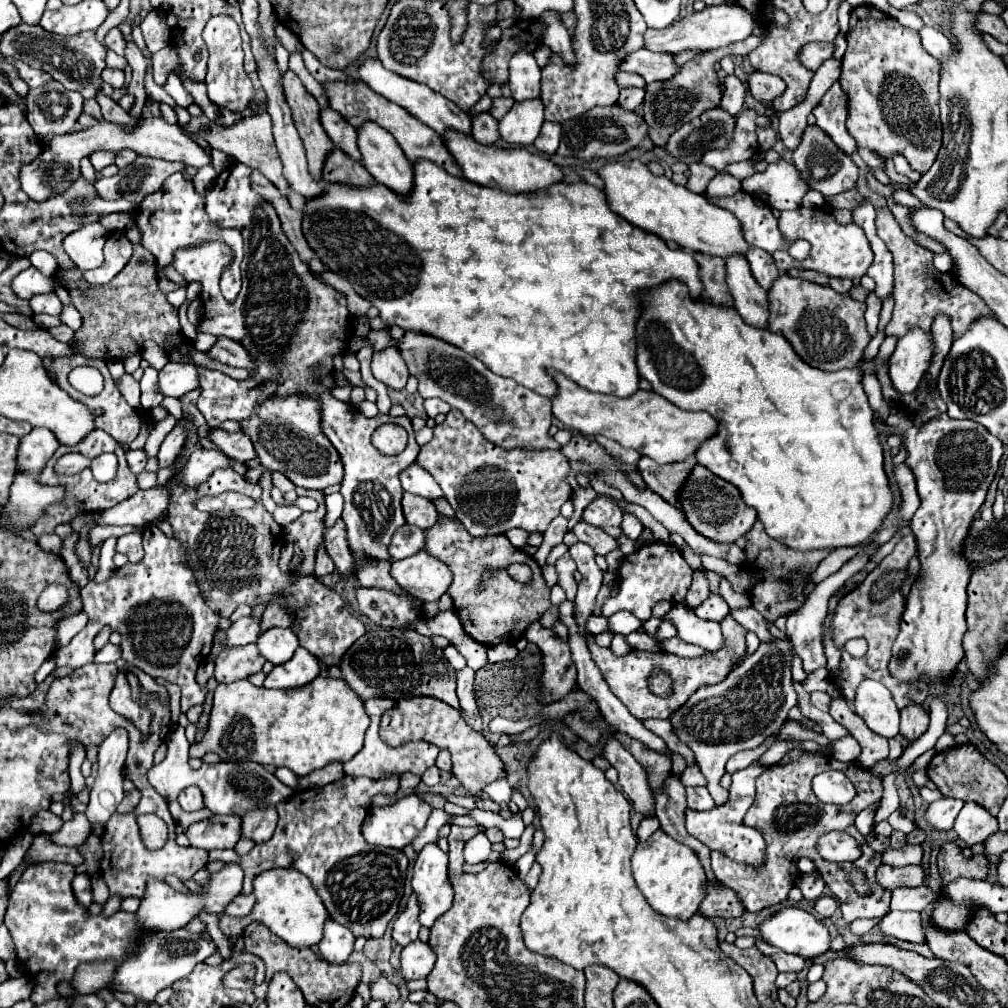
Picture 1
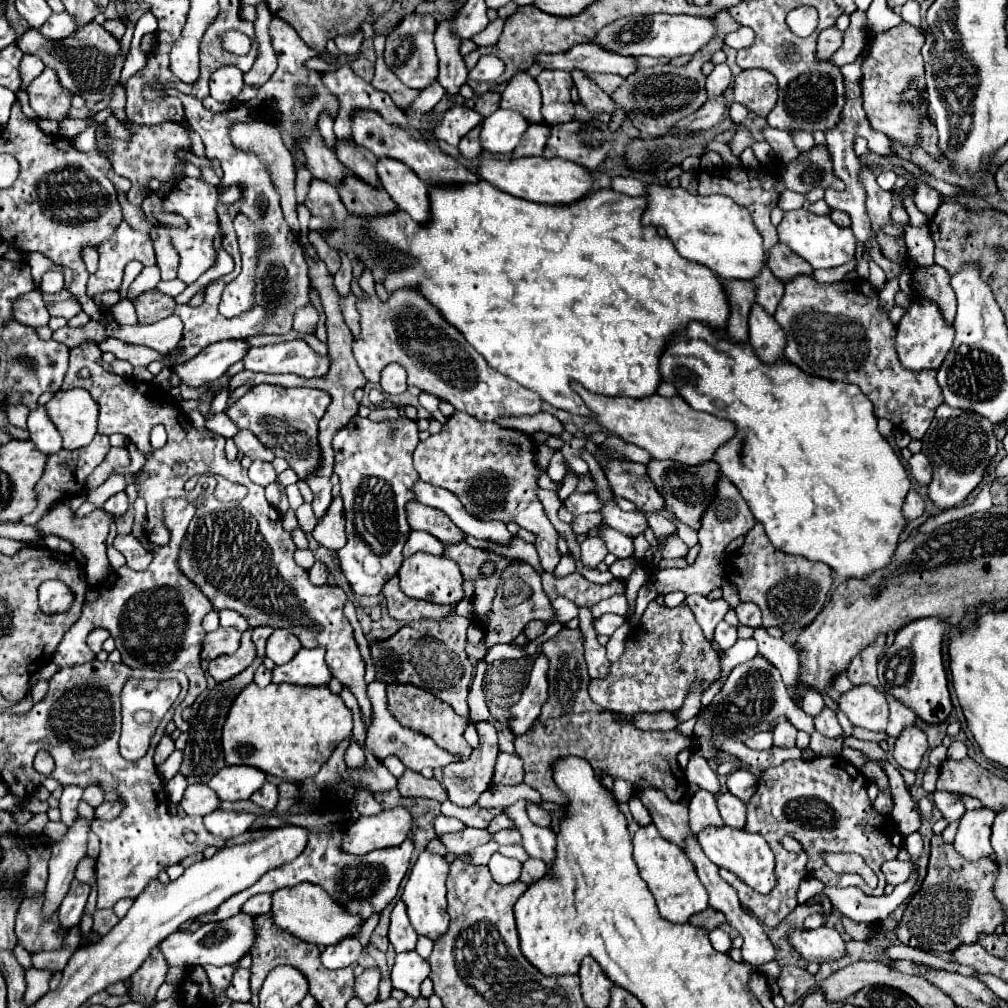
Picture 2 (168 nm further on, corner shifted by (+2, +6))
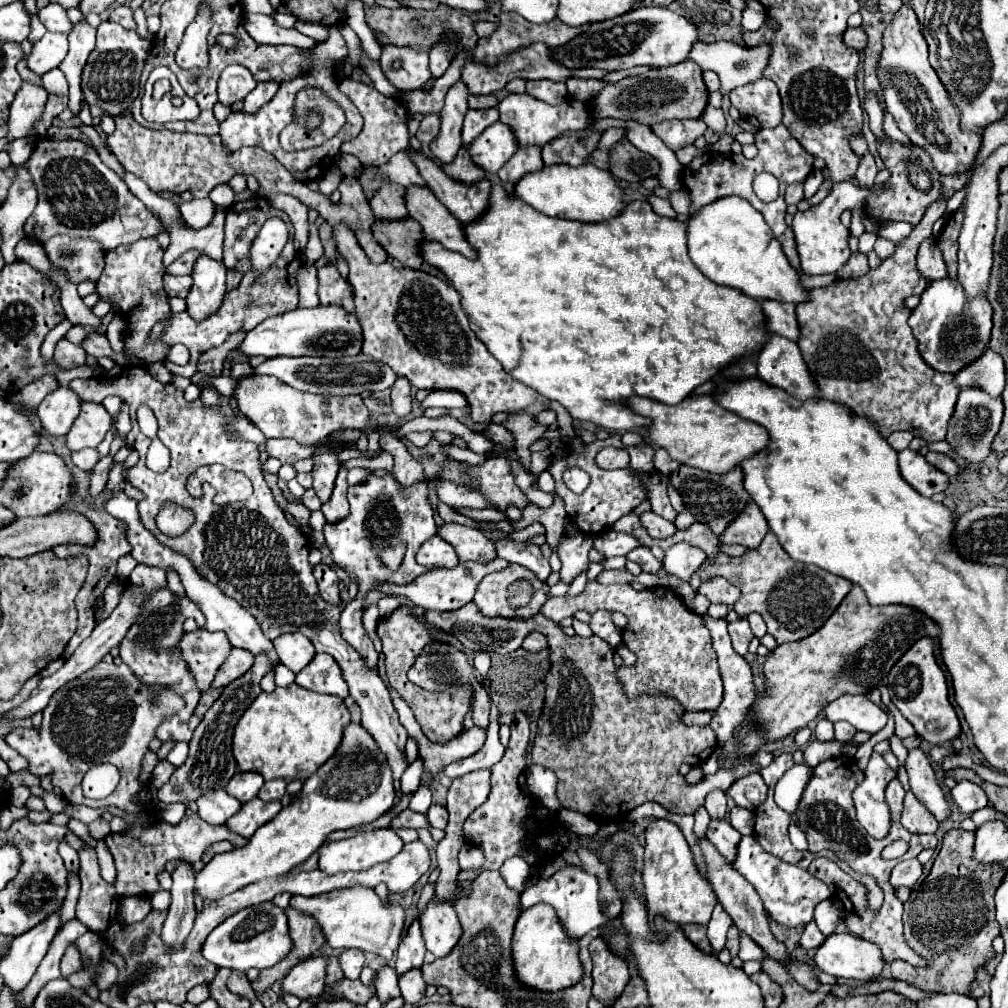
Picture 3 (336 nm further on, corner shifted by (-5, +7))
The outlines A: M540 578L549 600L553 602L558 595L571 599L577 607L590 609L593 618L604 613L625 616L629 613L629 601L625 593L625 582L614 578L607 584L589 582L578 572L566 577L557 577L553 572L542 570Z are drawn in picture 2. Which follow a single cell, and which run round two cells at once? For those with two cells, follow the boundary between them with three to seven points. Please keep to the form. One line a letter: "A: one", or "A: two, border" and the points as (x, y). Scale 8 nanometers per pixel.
A: two, border (623, 592), (613, 593), (599, 600), (590, 609)

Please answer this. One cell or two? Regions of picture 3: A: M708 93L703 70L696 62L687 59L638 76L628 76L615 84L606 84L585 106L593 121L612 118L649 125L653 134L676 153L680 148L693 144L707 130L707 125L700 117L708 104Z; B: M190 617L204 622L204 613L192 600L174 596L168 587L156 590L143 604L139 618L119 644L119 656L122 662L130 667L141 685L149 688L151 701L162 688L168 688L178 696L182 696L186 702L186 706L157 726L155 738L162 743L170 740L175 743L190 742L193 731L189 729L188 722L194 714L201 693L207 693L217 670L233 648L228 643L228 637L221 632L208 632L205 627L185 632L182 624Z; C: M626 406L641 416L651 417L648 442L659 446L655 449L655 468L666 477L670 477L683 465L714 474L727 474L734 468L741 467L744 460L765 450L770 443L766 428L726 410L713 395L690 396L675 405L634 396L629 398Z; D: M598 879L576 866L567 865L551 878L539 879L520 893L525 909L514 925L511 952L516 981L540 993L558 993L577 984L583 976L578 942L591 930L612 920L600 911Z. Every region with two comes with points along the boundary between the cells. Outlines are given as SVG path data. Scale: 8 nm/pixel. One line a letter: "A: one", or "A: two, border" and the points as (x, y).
A: two, border (699, 118), (668, 119), (652, 122), (649, 125)
B: two, border (184, 630), (180, 634), (176, 648), (200, 693)
C: two, border (659, 448), (663, 448), (682, 465)
D: two, border (525, 909), (539, 901), (547, 903), (555, 911), (561, 930), (577, 943)

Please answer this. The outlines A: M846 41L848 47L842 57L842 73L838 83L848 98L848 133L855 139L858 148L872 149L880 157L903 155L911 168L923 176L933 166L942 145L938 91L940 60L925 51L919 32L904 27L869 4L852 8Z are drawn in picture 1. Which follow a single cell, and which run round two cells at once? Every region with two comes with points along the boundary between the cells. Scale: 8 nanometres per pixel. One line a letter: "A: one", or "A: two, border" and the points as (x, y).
A: one

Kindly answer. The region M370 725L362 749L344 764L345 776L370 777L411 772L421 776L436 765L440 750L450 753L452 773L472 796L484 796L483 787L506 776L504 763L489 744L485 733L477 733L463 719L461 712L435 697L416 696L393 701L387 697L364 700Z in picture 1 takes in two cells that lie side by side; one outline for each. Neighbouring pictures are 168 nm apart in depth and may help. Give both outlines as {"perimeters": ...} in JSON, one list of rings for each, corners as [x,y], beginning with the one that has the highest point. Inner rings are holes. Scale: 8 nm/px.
{"perimeters":[[[[416,696],[396,701],[393,708],[382,712],[380,737],[391,747],[419,740],[436,745],[450,753],[452,773],[472,796],[484,796],[483,787],[506,776],[504,763],[489,744],[485,733],[477,733],[463,719],[461,712],[435,697]]],[[[372,697],[364,700],[365,709],[368,717],[370,718],[370,725],[364,735],[364,745],[362,749],[344,764],[345,776],[349,777],[370,777],[378,780],[381,776],[400,775],[411,772],[414,775],[421,776],[425,773],[426,769],[436,765],[438,757],[438,748],[432,743],[419,740],[417,742],[406,743],[399,747],[391,747],[384,743],[380,737],[380,720],[382,712],[393,708],[396,702],[387,697]]]]}

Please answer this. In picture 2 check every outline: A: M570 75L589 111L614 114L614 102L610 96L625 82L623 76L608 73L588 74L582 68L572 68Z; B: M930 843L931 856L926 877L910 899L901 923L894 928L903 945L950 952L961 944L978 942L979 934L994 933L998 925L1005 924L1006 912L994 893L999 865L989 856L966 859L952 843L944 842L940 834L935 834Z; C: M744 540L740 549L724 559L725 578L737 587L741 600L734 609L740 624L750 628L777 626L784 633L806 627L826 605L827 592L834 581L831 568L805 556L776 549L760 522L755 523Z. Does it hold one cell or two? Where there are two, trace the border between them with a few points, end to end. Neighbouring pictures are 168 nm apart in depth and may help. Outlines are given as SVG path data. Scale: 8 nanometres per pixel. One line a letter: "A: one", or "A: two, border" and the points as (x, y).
A: two, border (588, 74), (598, 84), (609, 96)
B: one
C: two, border (741, 602), (750, 600), (758, 606), (762, 624)

